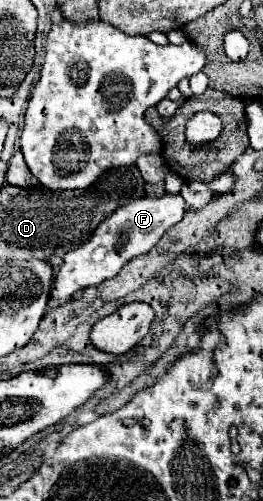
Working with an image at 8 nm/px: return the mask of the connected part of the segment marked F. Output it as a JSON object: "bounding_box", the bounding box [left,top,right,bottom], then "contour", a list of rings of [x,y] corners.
{"bounding_box":[48,193,186,307],"contour":[[[164,193],[162,197],[142,197],[142,199],[132,199],[126,207],[118,207],[106,223],[100,223],[94,231],[94,235],[82,245],[76,247],[74,251],[68,251],[64,255],[64,263],[54,279],[54,289],[52,297],[48,301],[48,307],[60,307],[62,303],[70,301],[70,295],[78,289],[86,289],[92,285],[100,285],[102,281],[118,275],[118,271],[134,257],[148,253],[160,239],[162,235],[176,225],[186,211],[186,203],[182,195],[170,195]]]}

